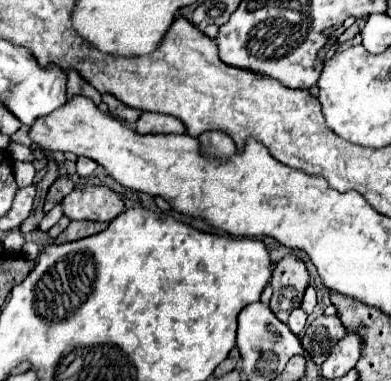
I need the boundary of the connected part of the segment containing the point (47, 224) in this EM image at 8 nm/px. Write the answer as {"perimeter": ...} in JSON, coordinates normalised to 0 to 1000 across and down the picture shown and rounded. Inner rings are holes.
{"perimeter":[[[146,535],[146,541],[136,541],[136,551],[125,551],[115,567],[110,567],[110,577],[100,583],[100,593],[95,593],[95,604],[105,604],[105,609],[115,609],[115,604],[125,604],[136,588],[146,588],[146,577],[156,572],[161,562],[156,562],[156,535]]]}

